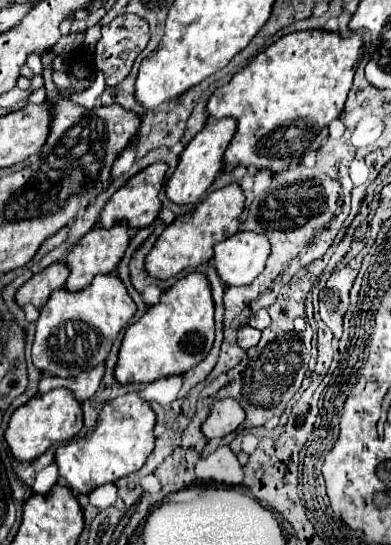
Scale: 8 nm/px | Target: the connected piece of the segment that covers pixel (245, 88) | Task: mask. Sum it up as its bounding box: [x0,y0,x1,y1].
[207,29,361,173]

